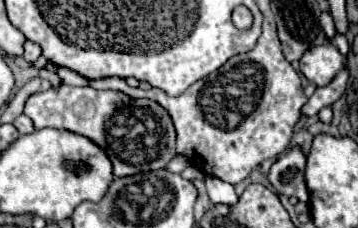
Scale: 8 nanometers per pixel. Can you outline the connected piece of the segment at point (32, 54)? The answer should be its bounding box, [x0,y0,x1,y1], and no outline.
[23,41,41,63]

